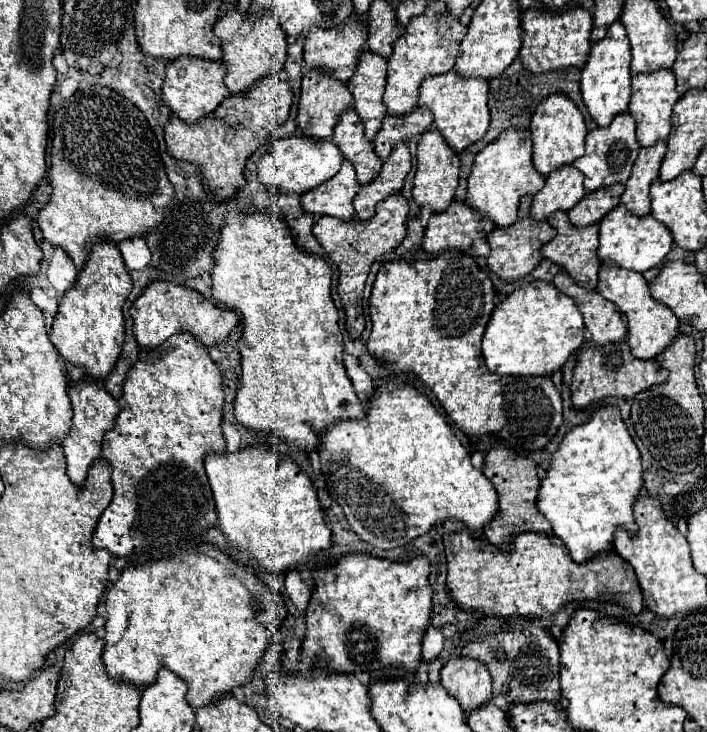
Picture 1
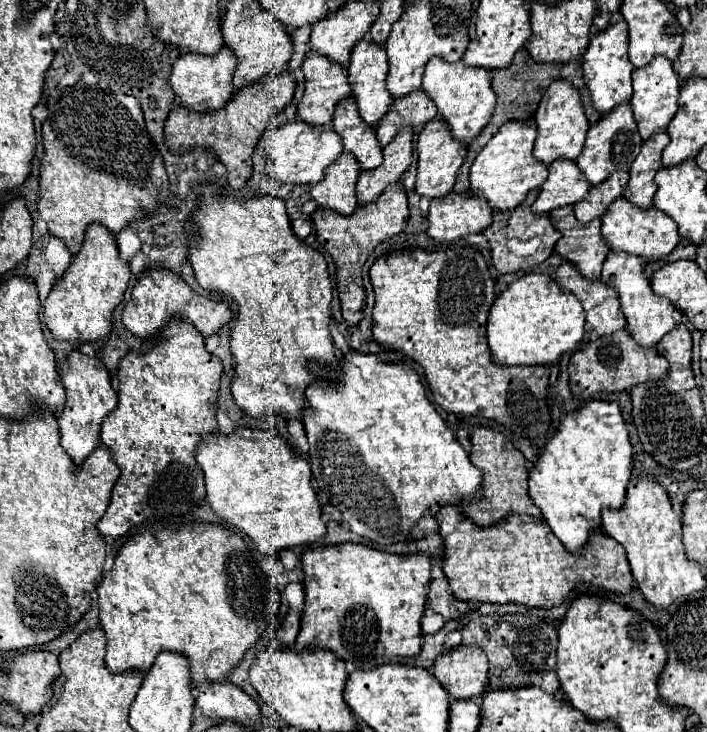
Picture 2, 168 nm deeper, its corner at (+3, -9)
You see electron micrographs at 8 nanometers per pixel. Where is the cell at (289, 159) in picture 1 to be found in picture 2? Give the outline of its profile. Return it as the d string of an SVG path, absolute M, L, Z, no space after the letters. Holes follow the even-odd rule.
M287 121L267 139L267 153L273 163L267 165L267 171L279 183L295 183L295 185L313 185L325 177L325 169L341 155L343 143L339 135L325 125L309 125L305 121Z

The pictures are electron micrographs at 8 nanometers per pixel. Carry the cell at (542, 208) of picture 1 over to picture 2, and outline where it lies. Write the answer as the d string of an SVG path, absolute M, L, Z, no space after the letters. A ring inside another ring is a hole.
M557 159L549 165L549 177L541 187L537 201L531 205L535 213L549 213L563 205L573 205L587 197L591 183L583 179L575 161Z

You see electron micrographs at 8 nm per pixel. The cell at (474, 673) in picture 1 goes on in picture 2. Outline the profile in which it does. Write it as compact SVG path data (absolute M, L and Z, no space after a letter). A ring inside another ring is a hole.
M457 645L435 659L433 675L453 699L477 699L487 687L487 657L477 645Z

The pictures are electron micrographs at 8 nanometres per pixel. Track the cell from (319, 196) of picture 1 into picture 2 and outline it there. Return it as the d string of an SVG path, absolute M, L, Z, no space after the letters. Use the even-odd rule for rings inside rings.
M343 153L325 171L323 181L311 187L311 197L323 207L331 207L341 215L351 215L357 209L355 183L359 173L357 159L351 153Z

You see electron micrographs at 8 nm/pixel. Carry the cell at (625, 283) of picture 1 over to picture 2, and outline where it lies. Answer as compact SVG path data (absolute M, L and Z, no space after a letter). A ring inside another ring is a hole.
M609 253L605 263L603 263L603 271L601 271L601 281L607 283L609 287L617 289L619 293L619 301L621 301L621 309L627 317L627 327L629 333L635 337L635 341L643 347L653 347L659 343L659 339L663 339L663 335L667 335L673 327L673 303L669 299L663 299L659 295L653 293L651 283L645 275L645 263L639 263L639 259L635 259L635 255L615 255Z

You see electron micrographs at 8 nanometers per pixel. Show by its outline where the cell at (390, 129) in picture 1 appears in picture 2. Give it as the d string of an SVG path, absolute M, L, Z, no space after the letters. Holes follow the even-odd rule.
M423 89L415 91L415 95L407 95L407 99L395 99L385 117L377 123L377 139L381 147L389 145L401 127L423 127L427 121L435 119L435 103L423 95Z

